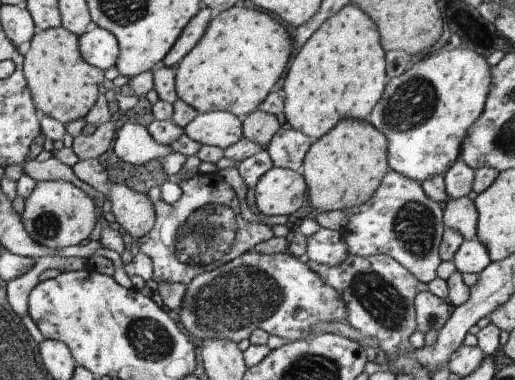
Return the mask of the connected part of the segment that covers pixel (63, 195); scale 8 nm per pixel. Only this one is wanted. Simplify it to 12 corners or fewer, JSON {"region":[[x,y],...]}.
{"region":[[38,181],[22,223],[42,246],[86,241],[90,196],[68,181]]}

